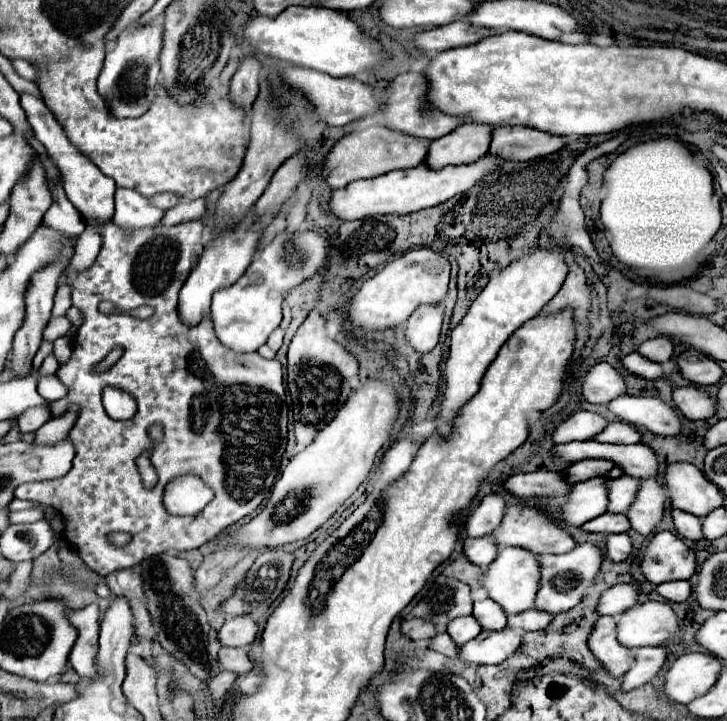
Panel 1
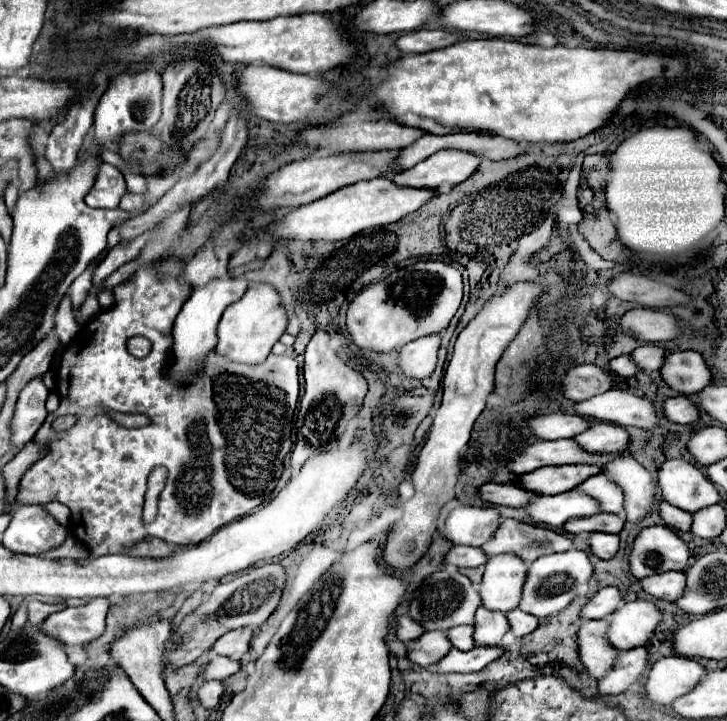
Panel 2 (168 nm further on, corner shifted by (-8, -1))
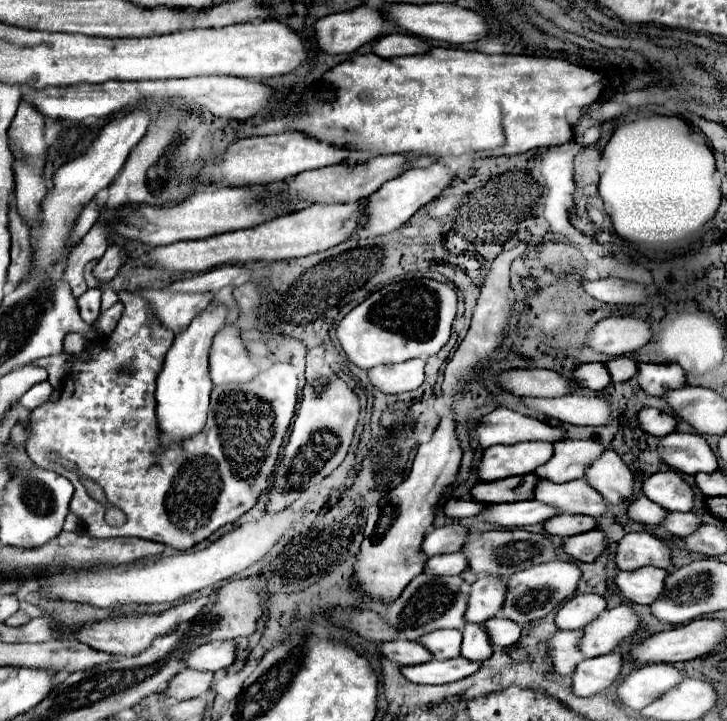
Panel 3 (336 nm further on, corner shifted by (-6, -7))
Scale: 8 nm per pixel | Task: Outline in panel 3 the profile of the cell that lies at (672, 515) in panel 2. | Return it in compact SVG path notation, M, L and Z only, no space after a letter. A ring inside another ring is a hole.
M637 497L635 501L631 501L627 505L627 515L633 519L633 521L639 521L639 523L649 523L649 525L661 525L663 517L665 517L665 509L655 505L653 501L649 501L647 497Z

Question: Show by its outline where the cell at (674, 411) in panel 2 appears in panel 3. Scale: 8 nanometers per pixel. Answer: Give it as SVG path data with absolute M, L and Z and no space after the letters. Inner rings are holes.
M643 409L639 413L639 425L651 435L661 433L661 437L665 437L677 429L677 417L659 409Z

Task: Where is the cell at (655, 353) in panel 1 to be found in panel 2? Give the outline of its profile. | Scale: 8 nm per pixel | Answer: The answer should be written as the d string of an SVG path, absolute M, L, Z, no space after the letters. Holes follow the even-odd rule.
M641 345L631 353L631 359L635 361L635 365L639 365L641 371L657 371L663 365L665 355L667 353L661 347Z

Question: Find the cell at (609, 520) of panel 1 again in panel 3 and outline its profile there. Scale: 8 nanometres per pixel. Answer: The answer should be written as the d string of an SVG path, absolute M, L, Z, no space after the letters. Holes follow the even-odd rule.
M561 513L557 517L553 517L553 521L547 521L543 525L547 529L547 533L551 535L559 535L559 537L573 537L577 533L587 533L591 529L599 527L599 521L595 517L587 517L587 515L569 515L569 513Z

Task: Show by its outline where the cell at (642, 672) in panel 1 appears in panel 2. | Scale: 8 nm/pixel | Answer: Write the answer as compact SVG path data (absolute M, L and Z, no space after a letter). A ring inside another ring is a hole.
M635 647L627 651L619 651L615 659L615 667L603 675L603 679L597 683L597 689L601 695L617 695L627 691L629 687L637 685L641 681L641 675L647 667L647 649Z

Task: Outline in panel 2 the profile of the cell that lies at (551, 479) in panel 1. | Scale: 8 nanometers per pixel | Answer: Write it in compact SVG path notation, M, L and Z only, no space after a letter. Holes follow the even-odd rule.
M485 483L479 487L479 493L477 493L479 499L483 499L485 503L491 503L491 505L507 505L507 507L525 507L533 497L535 493L531 491L525 491L521 487L517 487L515 483L505 483L505 485L499 485L499 483Z

